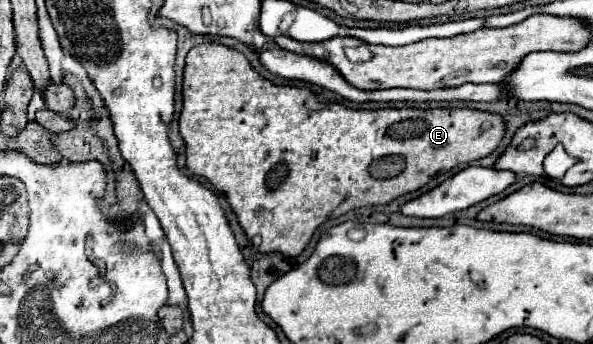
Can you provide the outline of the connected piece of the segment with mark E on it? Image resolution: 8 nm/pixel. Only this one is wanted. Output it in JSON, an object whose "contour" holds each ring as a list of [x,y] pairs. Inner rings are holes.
{"contour":[[[200,43],[196,47],[190,49],[190,53],[186,55],[186,67],[184,67],[184,85],[182,85],[182,95],[184,95],[184,105],[182,105],[182,113],[178,119],[180,125],[180,135],[186,143],[186,167],[192,175],[198,177],[206,177],[220,193],[226,195],[232,211],[238,217],[240,227],[244,229],[246,237],[250,243],[258,245],[258,253],[282,253],[284,257],[298,257],[304,247],[308,245],[312,233],[326,221],[332,217],[340,217],[352,209],[360,209],[366,205],[384,205],[394,201],[400,195],[412,193],[420,187],[424,187],[438,171],[450,171],[458,165],[470,163],[472,159],[482,159],[486,155],[490,155],[498,143],[502,141],[504,135],[504,123],[500,115],[492,115],[492,113],[484,113],[484,111],[476,111],[476,109],[380,109],[380,111],[356,111],[356,109],[346,109],[340,103],[330,103],[324,101],[324,105],[318,101],[314,103],[316,95],[306,89],[306,87],[276,87],[272,85],[268,79],[260,77],[248,63],[248,59],[230,49],[224,47],[220,43]],[[374,161],[374,177],[370,175],[370,165]]]}

